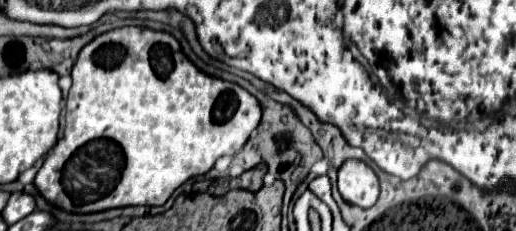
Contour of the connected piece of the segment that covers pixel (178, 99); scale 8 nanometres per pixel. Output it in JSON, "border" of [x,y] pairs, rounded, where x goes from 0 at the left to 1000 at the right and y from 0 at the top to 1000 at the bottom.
{"border":[[[242,113],[242,121],[227,121],[227,130],[184,156],[169,199],[157,208],[153,251],[141,286],[138,338],[141,338],[141,372],[138,372],[138,390],[130,407],[130,442],[126,442],[126,519],[130,519],[126,563],[118,580],[118,606],[103,641],[103,667],[95,667],[87,684],[79,736],[68,762],[68,797],[72,797],[76,831],[95,874],[103,874],[134,918],[161,918],[165,926],[165,918],[192,918],[192,909],[207,909],[207,900],[266,892],[266,883],[312,892],[339,831],[339,814],[347,814],[359,779],[409,736],[421,684],[448,675],[448,667],[463,658],[471,641],[471,623],[479,615],[479,597],[486,589],[486,571],[506,528],[506,450],[494,416],[486,416],[463,364],[397,320],[355,234],[351,190],[335,147],[316,139],[316,130],[293,130],[285,113]]]}

